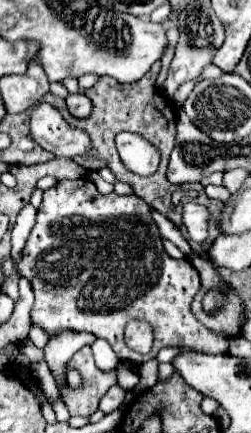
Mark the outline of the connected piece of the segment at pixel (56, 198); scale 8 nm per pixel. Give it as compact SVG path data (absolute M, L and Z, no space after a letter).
M87 178L59 180L53 188L45 190L37 210L37 222L19 262L19 274L31 282L35 292L31 322L41 326L49 336L69 328L95 332L97 338L109 338L111 342L125 342L125 324L131 318L145 318L153 326L155 342L147 356L137 356L137 364L155 358L165 346L191 346L207 354L225 354L229 346L227 338L207 330L191 312L191 300L201 286L197 270L193 270L189 262L173 260L163 250L163 238L153 222L151 210L153 208L135 194L119 196L111 192L103 196Z

